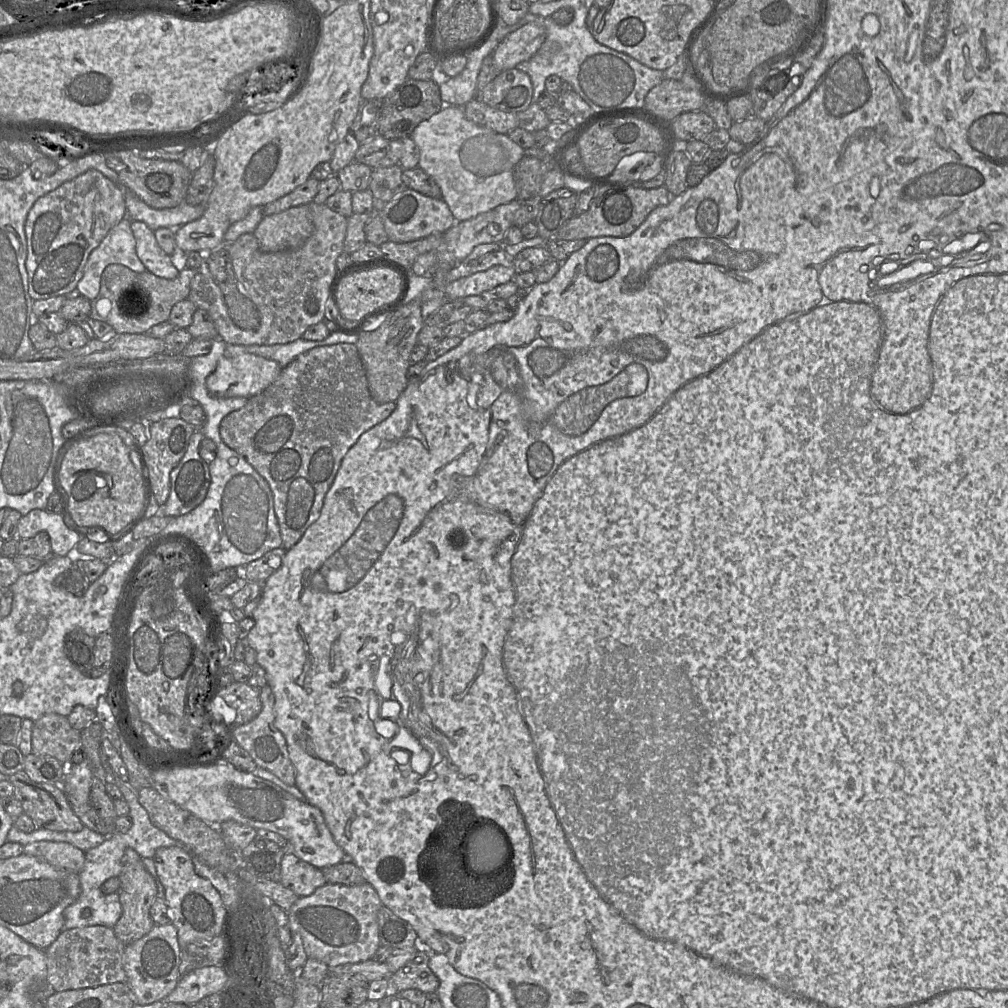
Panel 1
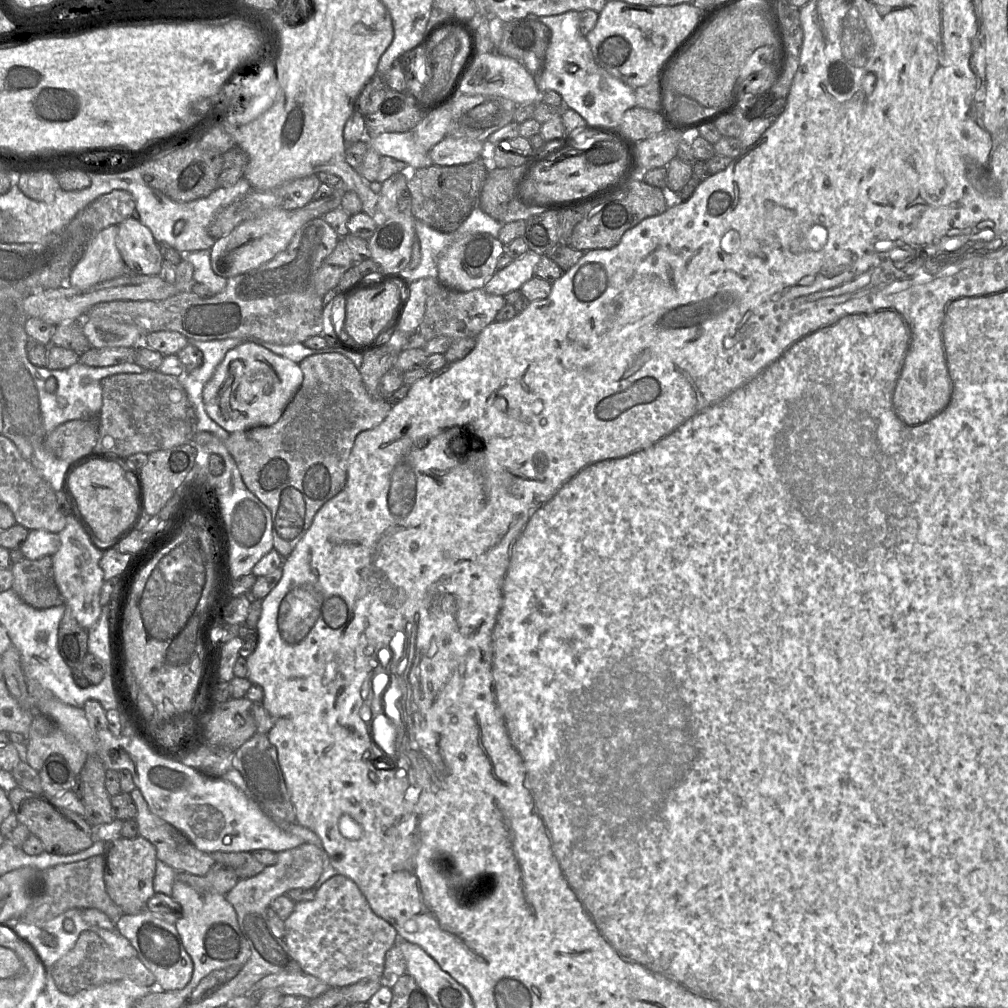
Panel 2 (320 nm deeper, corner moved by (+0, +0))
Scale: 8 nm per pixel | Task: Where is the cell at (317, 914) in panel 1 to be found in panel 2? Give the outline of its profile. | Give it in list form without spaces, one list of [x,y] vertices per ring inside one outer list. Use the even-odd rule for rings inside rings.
[[[337,874],[324,882],[315,897],[295,903],[293,912],[284,920],[284,941],[303,972],[330,987],[348,986],[364,979],[382,979],[386,952],[397,942],[397,931],[376,915],[354,881]]]

